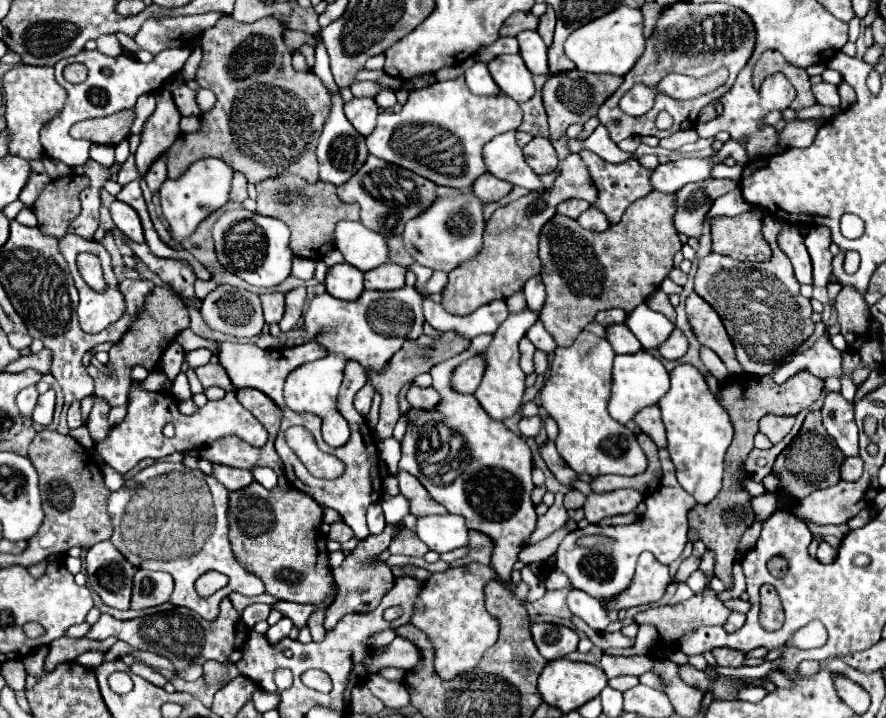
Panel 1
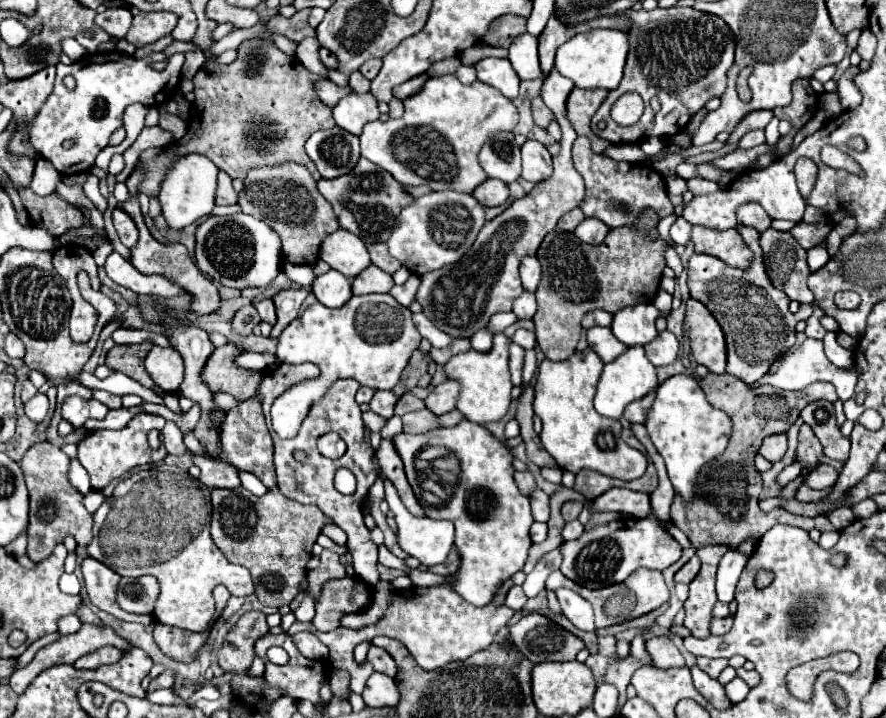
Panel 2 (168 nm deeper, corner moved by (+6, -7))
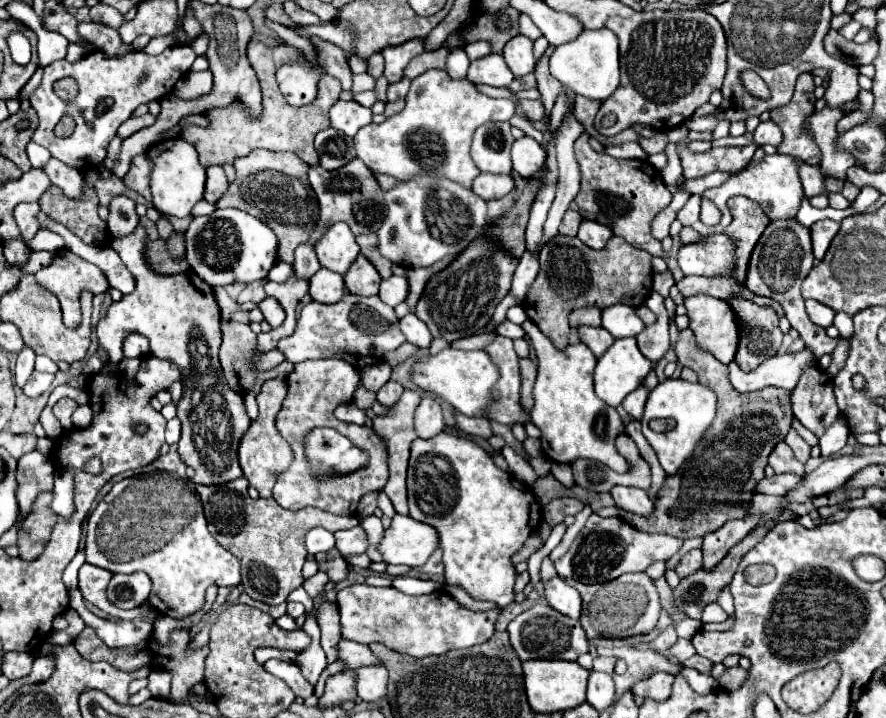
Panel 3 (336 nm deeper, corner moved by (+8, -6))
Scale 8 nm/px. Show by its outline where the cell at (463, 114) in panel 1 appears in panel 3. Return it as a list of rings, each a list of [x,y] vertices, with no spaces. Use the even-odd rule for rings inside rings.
[[[430,70],[412,80],[404,110],[394,114],[392,118],[386,118],[382,124],[364,126],[354,136],[354,148],[358,152],[358,158],[374,172],[382,172],[382,174],[394,176],[398,180],[408,180],[414,174],[444,176],[444,178],[450,178],[450,180],[460,182],[462,186],[470,188],[472,180],[480,174],[480,170],[476,168],[476,164],[470,158],[470,142],[472,142],[474,130],[478,126],[482,126],[484,122],[510,120],[514,114],[516,114],[516,104],[512,100],[484,96],[466,78],[452,80],[446,70]]]

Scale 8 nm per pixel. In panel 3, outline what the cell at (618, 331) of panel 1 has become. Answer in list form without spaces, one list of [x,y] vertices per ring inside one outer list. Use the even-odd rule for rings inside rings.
[[[580,326],[578,328],[578,336],[580,336],[580,340],[600,358],[608,348],[610,348],[610,344],[614,342],[614,338],[612,338],[612,334],[608,332],[608,330],[604,330],[604,328],[594,328],[594,326]]]

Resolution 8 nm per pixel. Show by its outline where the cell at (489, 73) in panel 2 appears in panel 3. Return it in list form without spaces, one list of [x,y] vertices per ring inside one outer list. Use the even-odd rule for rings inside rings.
[[[488,54],[480,60],[470,62],[470,70],[466,78],[472,84],[488,84],[488,86],[498,86],[498,88],[506,88],[514,80],[512,72],[508,70],[500,54]]]

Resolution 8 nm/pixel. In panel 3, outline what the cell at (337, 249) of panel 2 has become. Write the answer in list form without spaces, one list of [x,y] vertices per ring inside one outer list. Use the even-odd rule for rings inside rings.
[[[338,222],[324,232],[322,240],[316,244],[316,254],[324,268],[346,274],[350,264],[360,254],[360,246],[356,244],[352,230],[344,222]]]

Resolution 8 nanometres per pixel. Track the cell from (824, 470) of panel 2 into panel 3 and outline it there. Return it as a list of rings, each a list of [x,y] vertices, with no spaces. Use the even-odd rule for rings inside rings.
[[[780,474],[772,478],[762,478],[756,484],[756,494],[774,494],[774,496],[784,496],[790,488],[794,488],[798,482],[802,482],[800,476],[796,474]]]

